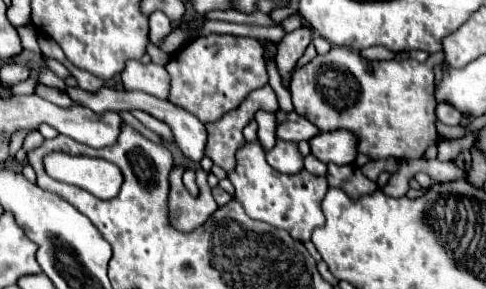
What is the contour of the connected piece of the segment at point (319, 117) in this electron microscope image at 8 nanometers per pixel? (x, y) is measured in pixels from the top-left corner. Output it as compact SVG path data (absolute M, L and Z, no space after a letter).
M331 47L323 57L315 57L291 77L291 97L293 107L299 115L309 119L319 131L347 129L357 137L357 151L369 159L419 159L427 147L435 145L439 133L435 129L435 97L433 97L433 67L443 61L443 53L435 53L427 63L415 59L407 61L367 61L357 51L347 47Z

